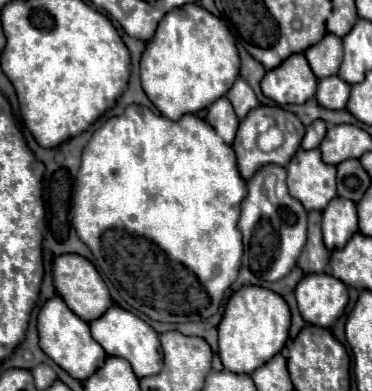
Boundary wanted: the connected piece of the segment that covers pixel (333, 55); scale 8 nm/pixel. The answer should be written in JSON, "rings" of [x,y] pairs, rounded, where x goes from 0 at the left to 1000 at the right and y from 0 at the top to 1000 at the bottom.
{"rings":[[[874,87],[858,113],[836,118],[820,133],[820,148],[852,199],[879,199],[879,194],[906,189],[922,153],[917,97],[901,87]]]}

